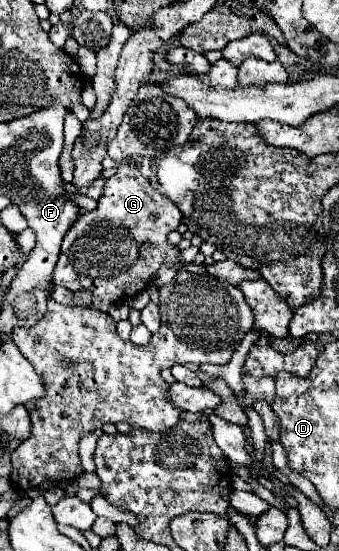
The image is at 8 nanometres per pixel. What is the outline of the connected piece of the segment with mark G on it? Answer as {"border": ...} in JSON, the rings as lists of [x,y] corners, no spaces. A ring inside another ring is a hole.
{"border":[[[124,157],[118,171],[106,179],[98,207],[82,213],[72,229],[68,229],[56,263],[54,281],[70,291],[92,291],[94,309],[108,311],[112,303],[144,291],[160,265],[180,263],[178,247],[168,247],[166,241],[168,233],[174,231],[180,221],[182,213],[176,205],[160,195],[140,173],[140,157]]]}

